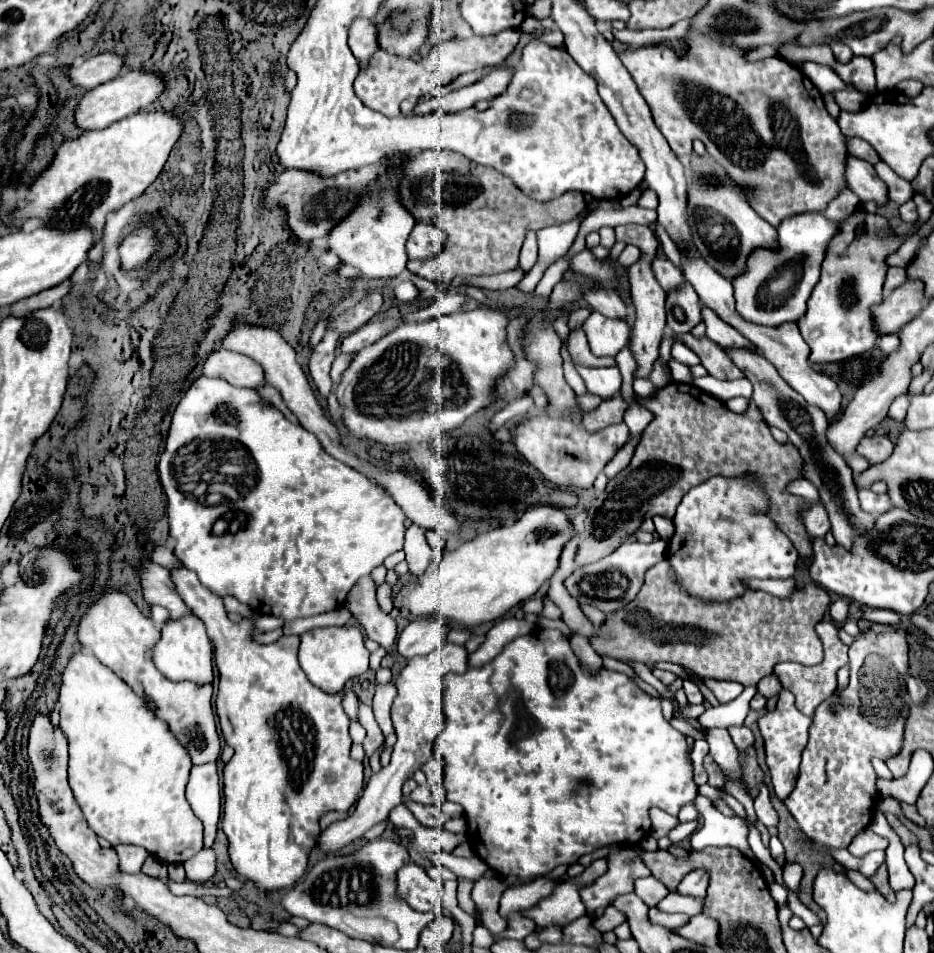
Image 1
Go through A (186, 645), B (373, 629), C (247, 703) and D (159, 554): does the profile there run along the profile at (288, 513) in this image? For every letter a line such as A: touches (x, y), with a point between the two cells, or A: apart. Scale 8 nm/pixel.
A: apart
B: touches (352, 587)
C: touches (201, 582)
D: touches (176, 557)

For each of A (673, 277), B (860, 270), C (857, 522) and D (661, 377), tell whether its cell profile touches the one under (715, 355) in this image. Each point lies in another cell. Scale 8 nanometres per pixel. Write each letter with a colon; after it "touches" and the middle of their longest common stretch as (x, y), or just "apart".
A: apart
B: apart
C: touches (735, 363)
D: apart

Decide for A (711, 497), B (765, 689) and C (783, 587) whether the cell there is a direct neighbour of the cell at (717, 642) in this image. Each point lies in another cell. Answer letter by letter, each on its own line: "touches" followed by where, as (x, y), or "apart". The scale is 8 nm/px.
A: touches (695, 594)
B: touches (763, 677)
C: touches (772, 593)

